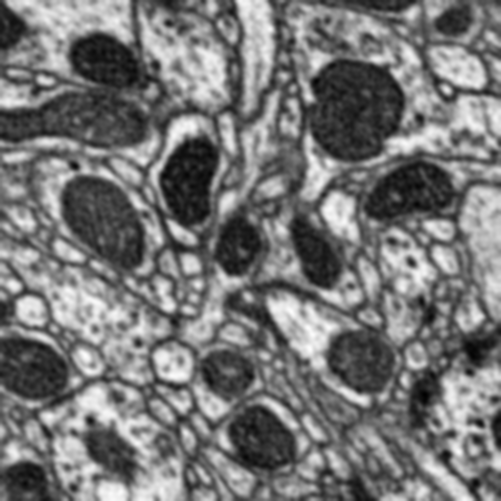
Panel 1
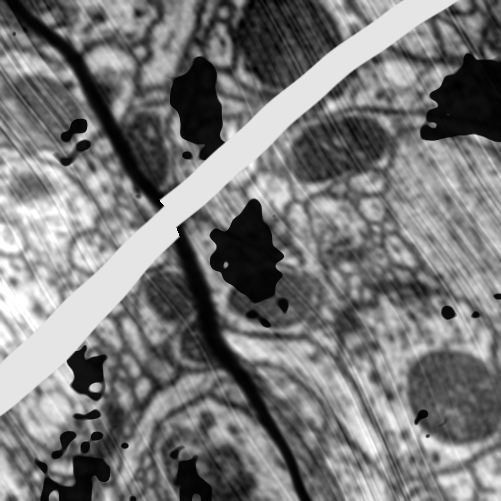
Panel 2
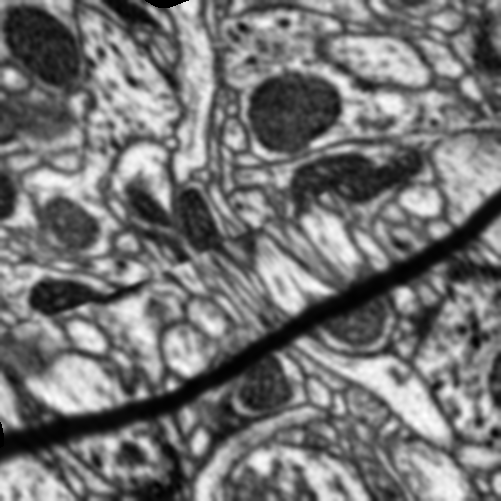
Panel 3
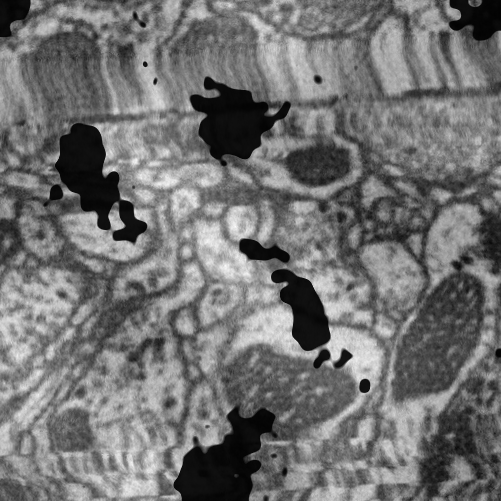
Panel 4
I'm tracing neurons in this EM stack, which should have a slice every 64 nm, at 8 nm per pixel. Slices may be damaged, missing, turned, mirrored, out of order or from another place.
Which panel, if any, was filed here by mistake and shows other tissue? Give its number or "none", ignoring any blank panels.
4

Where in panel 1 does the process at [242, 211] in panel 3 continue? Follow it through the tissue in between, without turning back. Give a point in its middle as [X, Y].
[366, 96]

